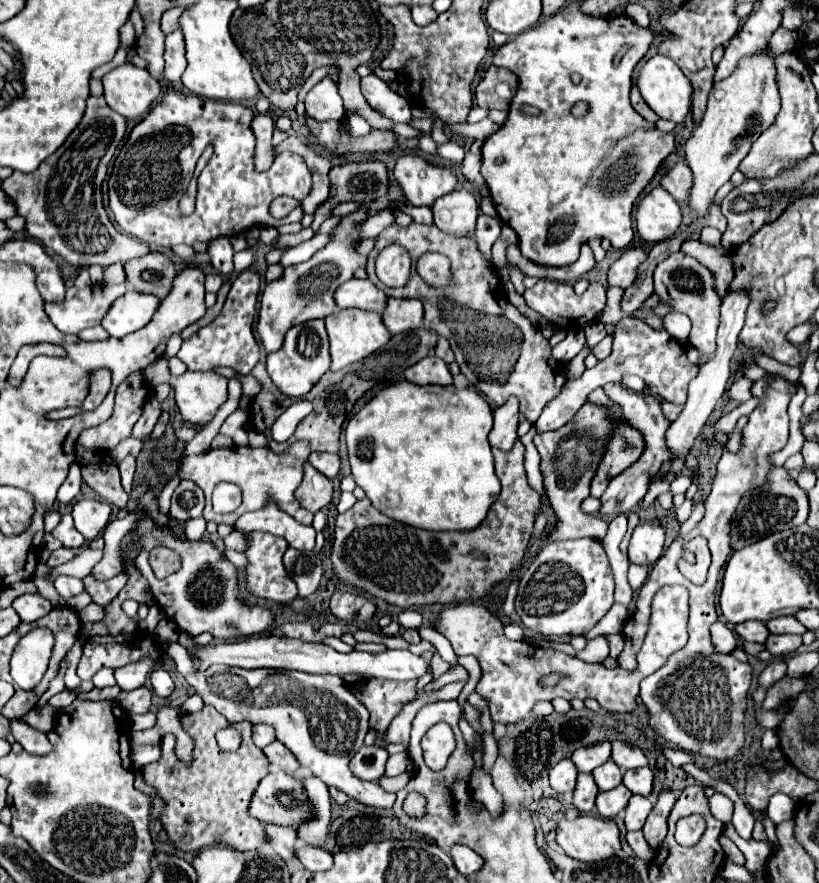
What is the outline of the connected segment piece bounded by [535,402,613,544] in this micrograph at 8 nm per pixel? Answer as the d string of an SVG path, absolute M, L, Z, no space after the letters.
M583 404L581 410L575 414L575 418L565 424L559 430L537 434L535 446L541 456L541 474L543 474L543 488L547 494L547 500L557 516L555 526L547 532L545 542L559 542L559 540L575 540L575 538L595 538L603 540L607 532L607 522L599 516L585 514L581 510L581 502L589 496L589 484L595 476L597 464L603 454L603 446L607 442L607 436L611 432L613 422L605 416L605 410L595 404Z

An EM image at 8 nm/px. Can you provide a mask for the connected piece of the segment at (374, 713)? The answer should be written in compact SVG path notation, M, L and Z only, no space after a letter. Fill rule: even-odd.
M373 678L373 680L357 682L355 686L351 686L351 690L371 714L369 726L379 732L377 742L375 742L377 746L385 746L381 736L385 734L387 726L399 714L399 710L417 696L415 680L395 682L395 680Z

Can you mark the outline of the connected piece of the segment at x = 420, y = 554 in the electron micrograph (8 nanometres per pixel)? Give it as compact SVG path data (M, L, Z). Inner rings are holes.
M517 440L509 452L501 452L493 448L495 458L495 474L501 482L501 494L489 508L489 516L473 530L473 532L425 532L421 528L409 528L389 516L377 512L371 506L369 498L357 500L353 508L337 516L335 522L335 542L331 552L331 562L337 578L345 584L353 584L377 596L401 610L411 606L425 606L425 604L459 604L465 600L477 600L487 596L487 592L501 582L507 574L521 566L523 556L529 546L529 538L533 534L533 522L541 506L541 496L527 484L525 470L523 470L523 444Z

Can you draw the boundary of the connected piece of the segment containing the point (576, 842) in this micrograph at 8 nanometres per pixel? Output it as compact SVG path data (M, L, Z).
M579 814L573 820L563 818L557 826L557 844L567 856L581 862L605 860L621 850L617 824L591 814Z

